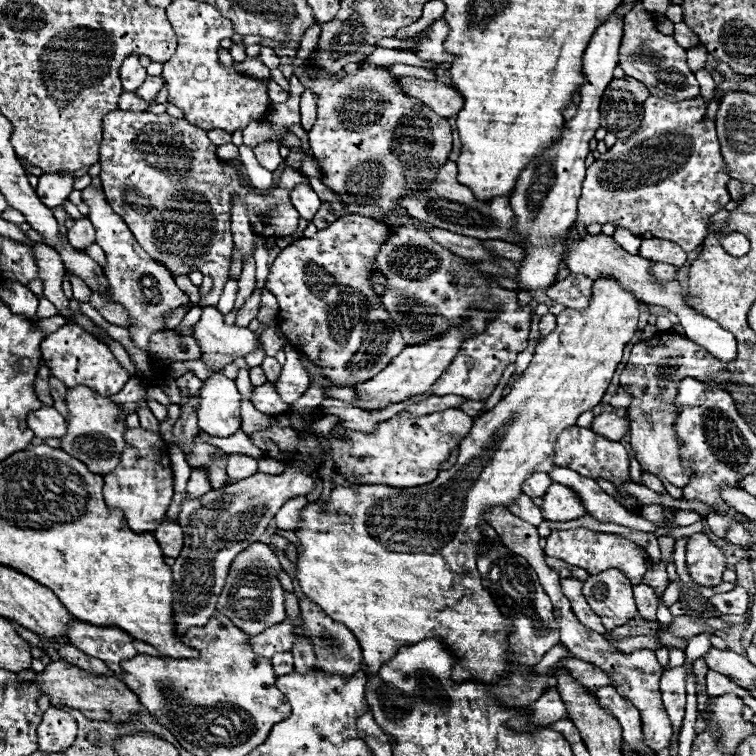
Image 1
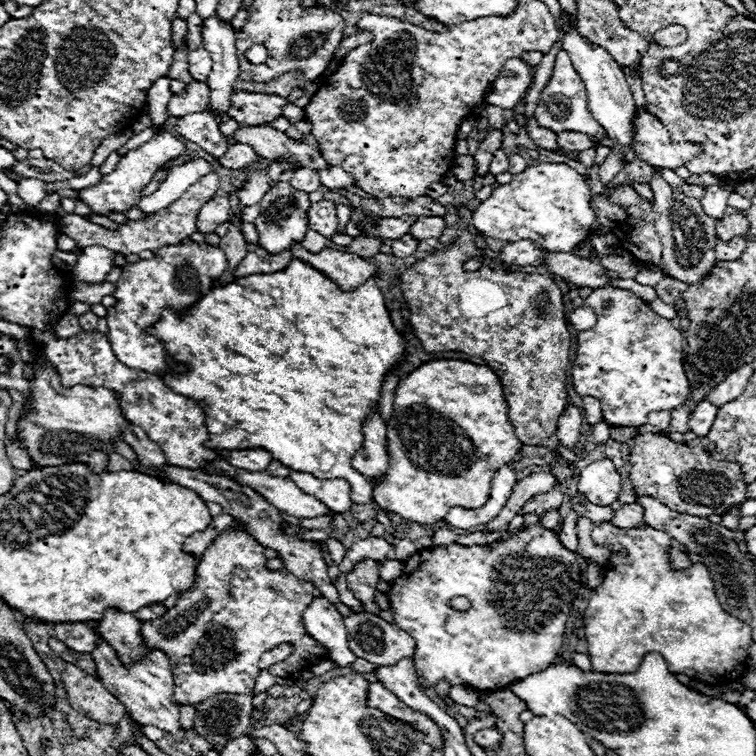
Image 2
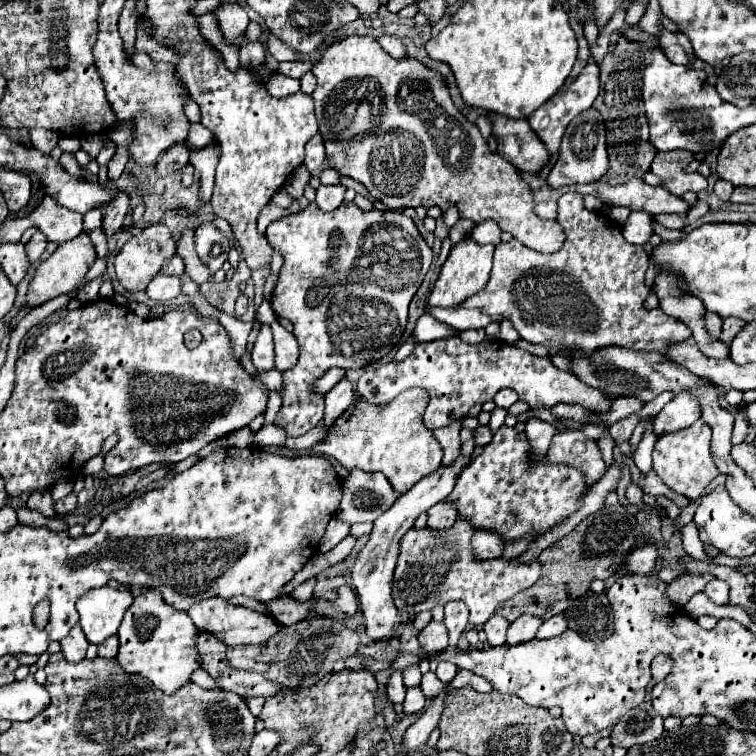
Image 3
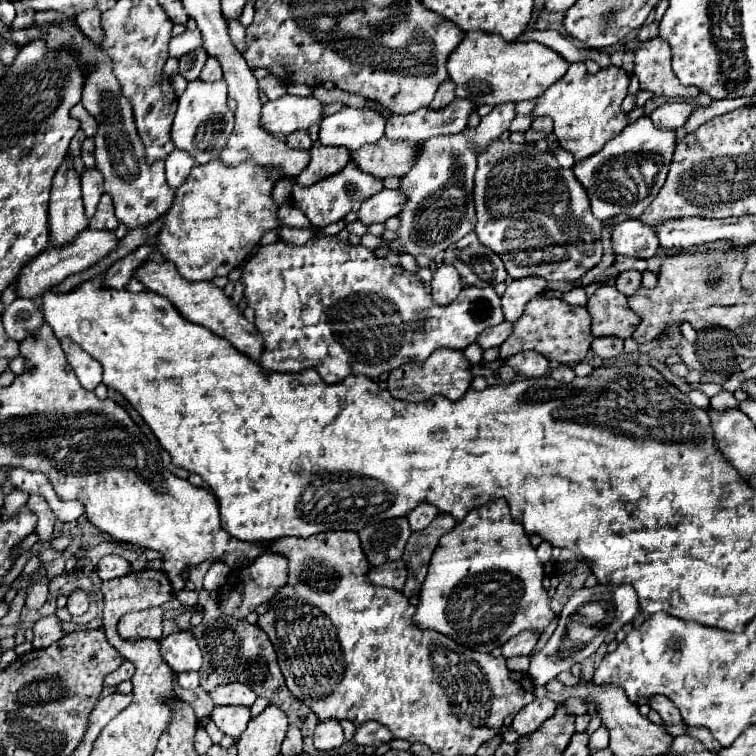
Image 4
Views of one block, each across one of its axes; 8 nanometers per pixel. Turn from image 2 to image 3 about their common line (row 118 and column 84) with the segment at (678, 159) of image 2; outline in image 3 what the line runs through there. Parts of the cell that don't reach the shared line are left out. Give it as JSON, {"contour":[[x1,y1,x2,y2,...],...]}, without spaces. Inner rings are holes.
{"contour":[[76,624,66,638,62,638,62,654,68,662,80,662,86,656,86,636,82,634,80,624]]}

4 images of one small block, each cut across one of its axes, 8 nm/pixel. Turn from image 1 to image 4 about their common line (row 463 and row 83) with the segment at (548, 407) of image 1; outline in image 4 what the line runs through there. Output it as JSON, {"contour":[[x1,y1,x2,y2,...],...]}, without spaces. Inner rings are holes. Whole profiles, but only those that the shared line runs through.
{"contour":[[466,32,466,38,448,58,450,80,456,82,456,98,498,106,504,102,534,100,542,90,560,80,568,62,552,48,538,42,506,42,486,32]]}

